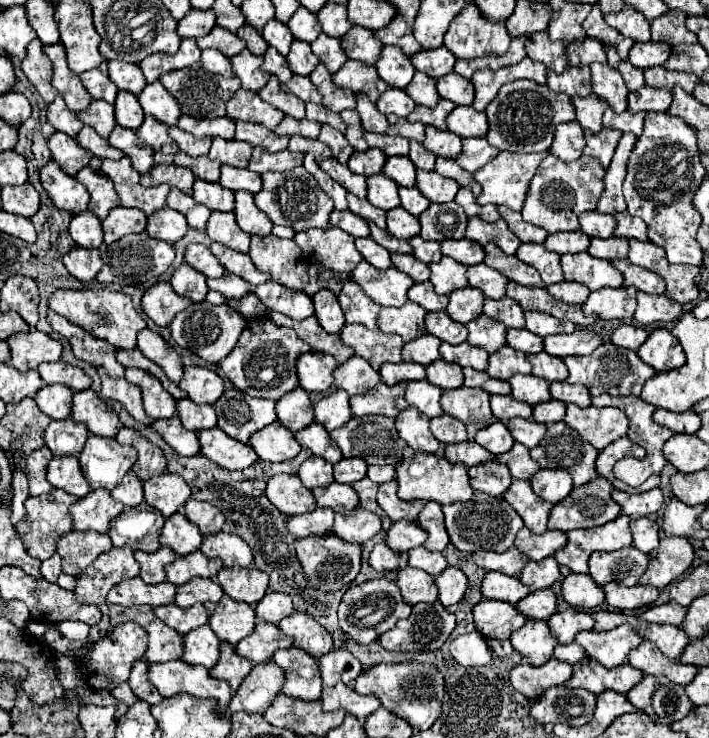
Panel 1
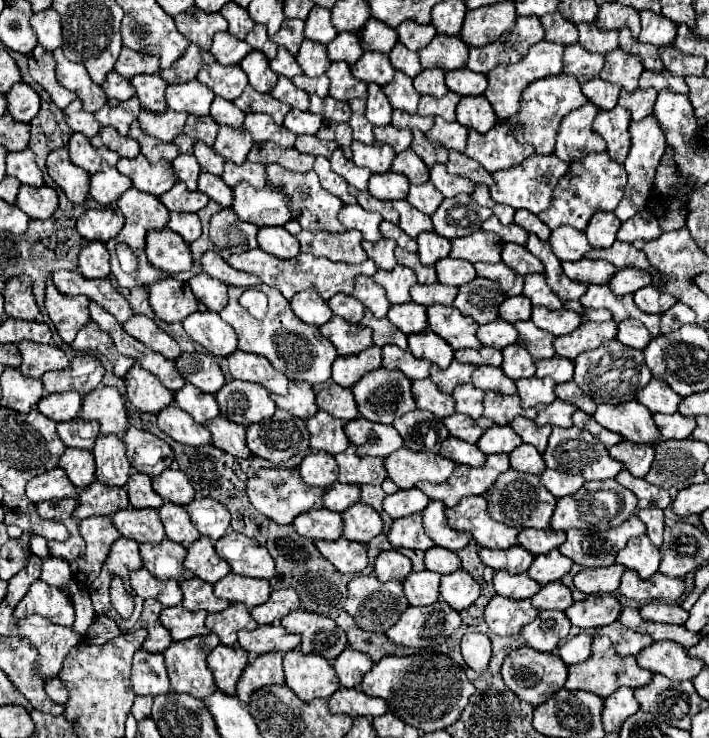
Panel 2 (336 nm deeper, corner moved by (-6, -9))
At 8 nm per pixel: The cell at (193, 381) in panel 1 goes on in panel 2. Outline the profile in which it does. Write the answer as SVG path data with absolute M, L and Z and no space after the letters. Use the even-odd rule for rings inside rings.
M182 352L176 358L176 370L182 378L202 392L216 394L224 386L224 372L220 370L218 362L210 354L202 352Z

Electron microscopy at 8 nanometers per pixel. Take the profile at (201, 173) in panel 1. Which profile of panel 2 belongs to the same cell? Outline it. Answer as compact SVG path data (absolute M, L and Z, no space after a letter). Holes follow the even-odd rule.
M196 142L194 144L194 156L198 158L198 162L202 166L202 172L210 172L210 174L222 176L224 158L220 154L216 154L212 146L206 146L204 142Z

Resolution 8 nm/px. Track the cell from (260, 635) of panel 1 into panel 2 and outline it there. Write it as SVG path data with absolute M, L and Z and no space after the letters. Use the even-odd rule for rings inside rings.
M264 624L254 630L240 630L238 644L252 656L266 652L290 652L300 648L300 634L290 634L282 626Z

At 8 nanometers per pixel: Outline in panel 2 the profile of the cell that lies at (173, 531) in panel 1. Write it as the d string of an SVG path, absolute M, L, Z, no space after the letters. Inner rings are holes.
M166 502L160 508L160 520L166 528L166 536L182 546L190 546L194 540L200 538L198 530L194 528L188 512L184 510L184 506L176 506L172 502Z

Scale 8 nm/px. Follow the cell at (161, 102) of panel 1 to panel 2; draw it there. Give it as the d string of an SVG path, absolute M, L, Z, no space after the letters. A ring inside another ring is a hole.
M198 80L186 84L172 84L166 88L166 104L176 112L206 116L212 100L214 100L214 92L202 86Z

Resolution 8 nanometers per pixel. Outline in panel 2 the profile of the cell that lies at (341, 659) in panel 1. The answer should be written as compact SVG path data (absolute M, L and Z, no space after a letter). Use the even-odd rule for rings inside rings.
M346 648L336 660L334 660L334 670L338 672L340 678L340 686L344 688L356 688L360 686L364 674L372 668L372 660L368 654L354 650L354 648Z

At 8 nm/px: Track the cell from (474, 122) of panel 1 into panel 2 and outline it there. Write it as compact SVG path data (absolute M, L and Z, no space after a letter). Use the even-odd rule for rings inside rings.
M464 96L456 106L456 120L466 128L474 128L480 134L494 128L498 118L484 96Z

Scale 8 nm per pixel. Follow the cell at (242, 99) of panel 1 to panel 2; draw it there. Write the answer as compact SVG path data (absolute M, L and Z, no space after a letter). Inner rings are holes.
M248 86L240 98L234 100L234 104L250 114L250 112L264 112L264 114L270 114L274 118L276 124L282 124L284 122L284 116L292 110L288 104L272 98L270 94L262 94L262 92L256 92L252 86Z

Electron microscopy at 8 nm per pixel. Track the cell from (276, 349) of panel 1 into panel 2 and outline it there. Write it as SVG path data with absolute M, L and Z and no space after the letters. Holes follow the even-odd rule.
M234 350L228 356L228 362L230 362L230 374L236 380L256 382L256 384L262 384L268 392L286 394L288 378L282 376L280 372L276 372L266 358L252 354L252 352Z

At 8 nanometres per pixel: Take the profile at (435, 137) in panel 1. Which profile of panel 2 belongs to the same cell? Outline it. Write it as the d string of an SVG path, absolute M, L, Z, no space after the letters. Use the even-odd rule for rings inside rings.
M436 118L432 130L428 132L428 138L434 144L442 144L446 150L466 150L466 138L468 138L468 128L458 124L458 122L446 122L444 118Z

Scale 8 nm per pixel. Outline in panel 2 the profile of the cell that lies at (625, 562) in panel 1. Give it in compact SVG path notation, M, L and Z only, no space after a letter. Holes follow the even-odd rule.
M644 534L640 538L634 538L626 544L624 550L618 552L616 562L622 566L628 566L638 572L642 580L654 576L660 566L660 550L650 542L650 538Z

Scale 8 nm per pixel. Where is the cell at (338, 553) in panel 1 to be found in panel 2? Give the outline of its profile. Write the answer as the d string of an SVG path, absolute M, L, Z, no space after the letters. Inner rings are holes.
M338 538L334 542L316 542L320 554L334 564L334 568L342 574L356 574L362 572L368 564L366 556L366 544L362 542L352 542L346 538Z

